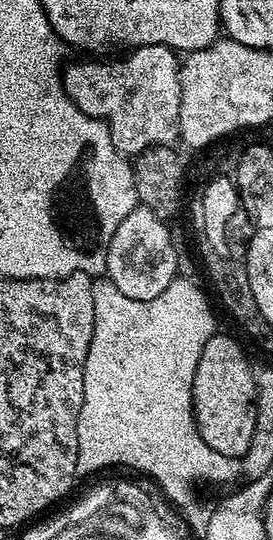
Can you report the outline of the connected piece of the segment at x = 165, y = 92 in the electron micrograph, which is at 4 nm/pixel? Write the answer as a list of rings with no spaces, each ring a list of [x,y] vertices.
[[[143,44],[141,48],[133,49],[127,60],[119,64],[106,64],[102,68],[102,76],[93,72],[94,68],[86,64],[78,76],[78,109],[94,116],[97,120],[104,120],[110,127],[116,150],[127,158],[137,158],[150,148],[162,145],[173,145],[179,139],[178,119],[181,108],[181,74],[180,60],[175,49],[163,44]]]

